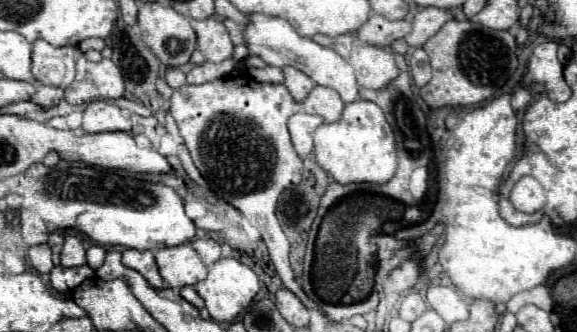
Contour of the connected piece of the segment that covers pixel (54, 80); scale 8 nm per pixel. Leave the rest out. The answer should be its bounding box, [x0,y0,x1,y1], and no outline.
[32,40,80,88]

